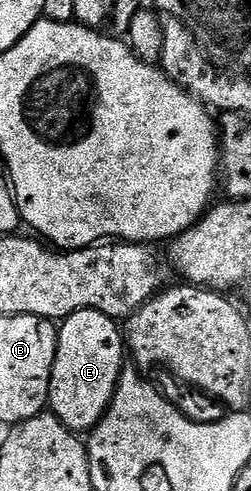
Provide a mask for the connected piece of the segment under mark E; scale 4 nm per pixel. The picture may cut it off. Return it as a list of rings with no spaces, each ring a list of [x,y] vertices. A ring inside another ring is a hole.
[[[80,309],[64,318],[57,331],[57,354],[49,388],[48,408],[53,416],[78,435],[92,431],[113,402],[126,361],[123,329],[114,318],[94,309]]]

